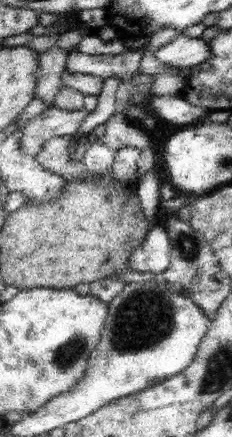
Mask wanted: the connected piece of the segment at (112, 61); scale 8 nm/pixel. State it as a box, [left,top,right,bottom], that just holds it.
[64,42,148,82]

